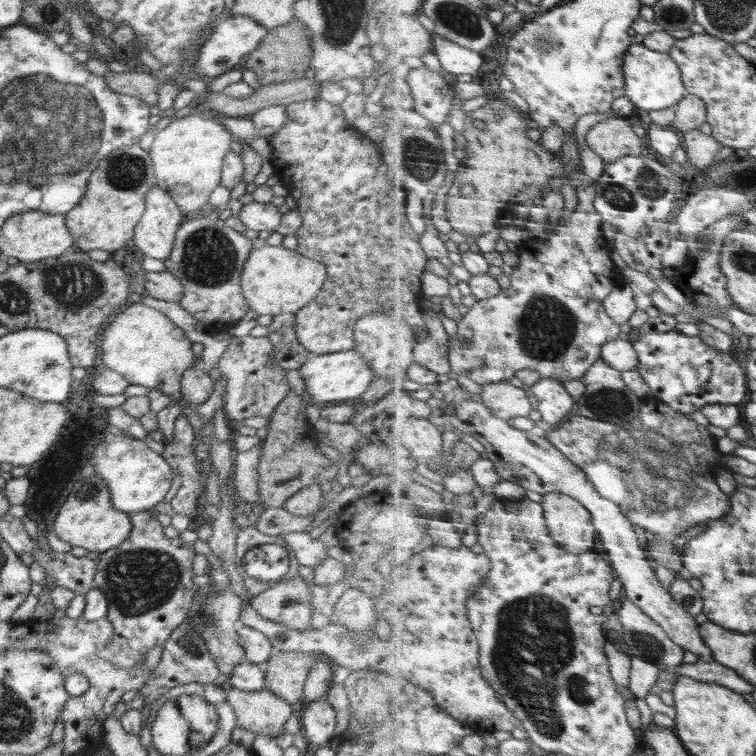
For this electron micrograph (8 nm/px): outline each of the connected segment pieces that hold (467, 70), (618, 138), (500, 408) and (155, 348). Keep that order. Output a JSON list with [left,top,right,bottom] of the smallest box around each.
[[434,35,486,76],[587,116,644,164],[481,381,534,420],[99,302,200,400]]

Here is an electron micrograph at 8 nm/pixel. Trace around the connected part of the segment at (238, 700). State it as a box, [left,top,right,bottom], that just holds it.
[226,688,296,738]

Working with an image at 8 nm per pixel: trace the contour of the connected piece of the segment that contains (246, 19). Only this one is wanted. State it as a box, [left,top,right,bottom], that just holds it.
[194,16,267,81]

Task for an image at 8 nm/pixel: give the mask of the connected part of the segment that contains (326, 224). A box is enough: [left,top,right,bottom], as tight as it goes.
[268,97,431,355]

